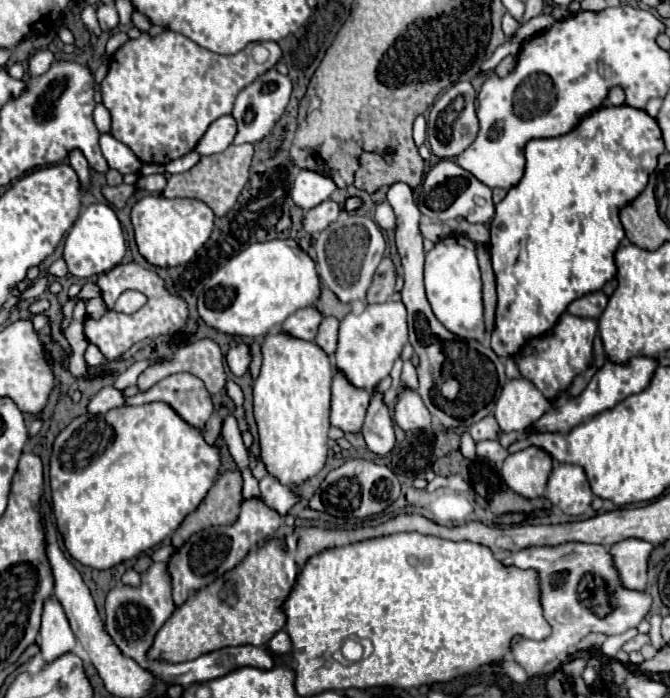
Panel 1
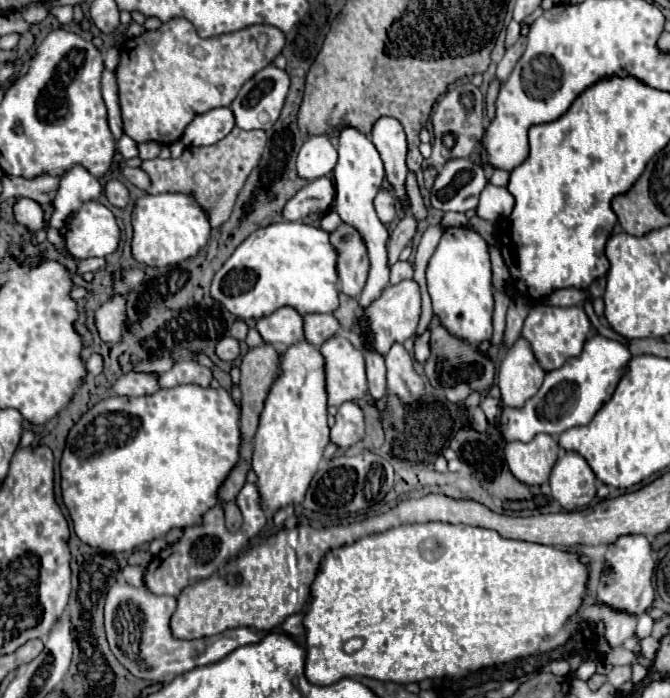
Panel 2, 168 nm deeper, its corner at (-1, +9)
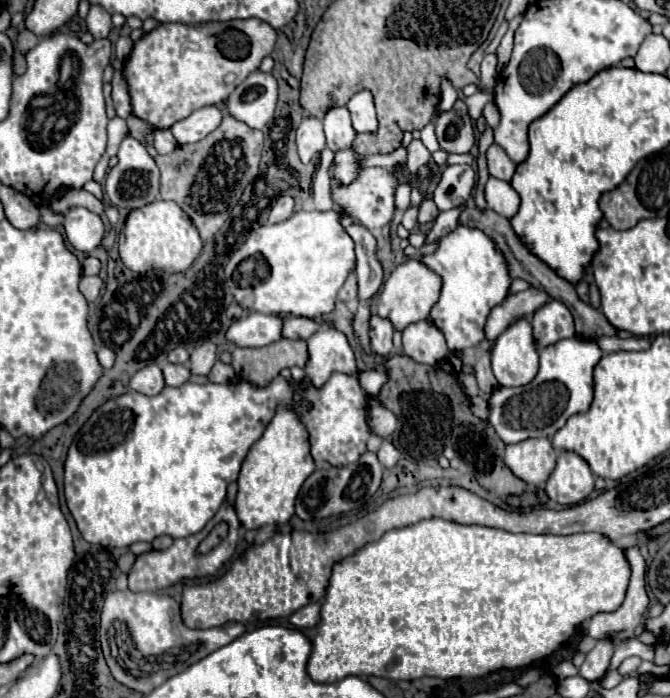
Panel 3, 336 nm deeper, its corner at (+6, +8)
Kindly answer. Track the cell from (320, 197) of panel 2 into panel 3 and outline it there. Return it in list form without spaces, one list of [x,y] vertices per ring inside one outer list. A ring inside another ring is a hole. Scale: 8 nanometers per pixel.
[[[281,196],[281,198],[273,204],[273,208],[271,208],[269,222],[271,222],[271,224],[283,222],[283,220],[287,220],[291,214],[293,214],[293,198],[291,198],[291,196]]]

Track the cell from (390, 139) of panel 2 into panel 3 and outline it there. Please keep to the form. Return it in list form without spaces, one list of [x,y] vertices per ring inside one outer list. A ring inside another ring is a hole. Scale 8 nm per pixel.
[[[369,90],[357,92],[349,102],[347,110],[351,112],[355,132],[377,132],[377,114],[373,104],[373,94]]]

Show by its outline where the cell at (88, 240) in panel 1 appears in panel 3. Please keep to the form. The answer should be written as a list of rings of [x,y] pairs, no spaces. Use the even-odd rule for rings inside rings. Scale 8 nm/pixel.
[[[71,208],[65,212],[65,234],[67,240],[81,252],[95,250],[103,240],[103,222],[97,214],[87,208]]]

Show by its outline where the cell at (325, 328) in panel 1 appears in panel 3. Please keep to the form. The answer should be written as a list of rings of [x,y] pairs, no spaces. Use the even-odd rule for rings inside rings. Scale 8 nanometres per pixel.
[[[285,318],[283,320],[283,338],[303,338],[307,340],[311,334],[319,330],[319,324],[315,324],[309,318]]]

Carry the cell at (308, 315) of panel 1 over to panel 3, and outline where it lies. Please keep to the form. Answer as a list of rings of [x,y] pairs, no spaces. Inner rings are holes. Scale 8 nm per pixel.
[[[249,312],[231,324],[225,338],[239,348],[259,348],[281,340],[281,318]]]

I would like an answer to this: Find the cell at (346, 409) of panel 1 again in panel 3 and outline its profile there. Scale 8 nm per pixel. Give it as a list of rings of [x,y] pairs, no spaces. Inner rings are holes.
[[[321,328],[307,340],[309,344],[309,364],[305,368],[307,380],[313,386],[323,386],[333,372],[355,374],[355,354],[343,332],[335,328]]]

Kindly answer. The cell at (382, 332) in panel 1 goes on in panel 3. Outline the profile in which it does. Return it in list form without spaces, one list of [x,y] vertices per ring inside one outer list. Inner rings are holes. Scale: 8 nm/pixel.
[[[407,260],[393,270],[389,280],[383,284],[383,290],[377,294],[377,314],[389,318],[397,330],[403,330],[409,322],[427,320],[431,308],[439,300],[441,284],[439,276],[435,276],[435,272],[431,272],[421,260]]]

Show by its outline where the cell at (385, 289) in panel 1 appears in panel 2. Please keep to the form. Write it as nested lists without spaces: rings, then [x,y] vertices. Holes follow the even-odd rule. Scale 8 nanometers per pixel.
[[[406,215],[406,217],[396,225],[396,229],[392,231],[392,235],[390,235],[390,239],[388,239],[388,265],[390,265],[390,267],[398,261],[402,249],[412,241],[414,233],[416,233],[416,219],[414,219],[412,215]]]

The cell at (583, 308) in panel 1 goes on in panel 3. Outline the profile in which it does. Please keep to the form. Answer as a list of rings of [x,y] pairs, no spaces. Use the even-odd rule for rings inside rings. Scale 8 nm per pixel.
[[[529,288],[525,292],[509,294],[501,304],[491,308],[485,324],[485,338],[493,344],[497,336],[517,318],[531,316],[535,310],[539,310],[543,304],[547,304],[549,296],[543,290]]]

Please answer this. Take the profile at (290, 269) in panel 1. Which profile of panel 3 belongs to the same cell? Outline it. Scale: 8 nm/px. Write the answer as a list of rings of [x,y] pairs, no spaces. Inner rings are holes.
[[[299,210],[279,224],[265,224],[253,230],[247,242],[225,264],[225,286],[243,308],[253,308],[263,314],[295,314],[323,316],[335,306],[335,298],[347,276],[355,272],[355,242],[341,226],[337,210]]]

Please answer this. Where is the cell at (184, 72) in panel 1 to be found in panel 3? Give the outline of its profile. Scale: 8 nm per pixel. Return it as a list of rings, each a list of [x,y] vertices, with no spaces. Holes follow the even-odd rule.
[[[247,18],[247,20],[229,20],[229,22],[211,22],[211,24],[161,24],[151,30],[143,38],[139,38],[133,46],[129,60],[125,62],[123,74],[129,84],[133,114],[153,128],[171,128],[175,122],[187,118],[193,110],[203,106],[221,104],[251,72],[255,72],[265,56],[271,54],[277,40],[277,32],[263,24],[263,20]]]

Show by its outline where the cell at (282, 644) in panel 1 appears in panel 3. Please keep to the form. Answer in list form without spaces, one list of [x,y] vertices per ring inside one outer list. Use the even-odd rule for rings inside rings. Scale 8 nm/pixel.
[[[321,602],[307,604],[307,606],[303,606],[301,610],[297,610],[297,612],[289,618],[289,622],[291,622],[293,626],[297,626],[297,628],[313,628],[313,626],[317,626],[317,622],[319,622],[319,608],[321,608]]]

